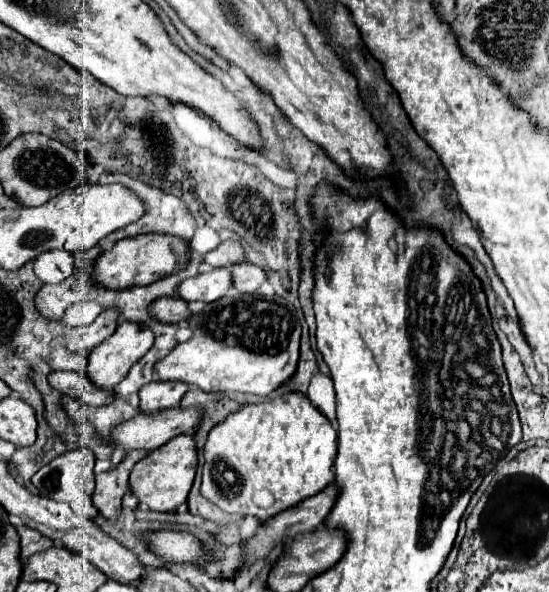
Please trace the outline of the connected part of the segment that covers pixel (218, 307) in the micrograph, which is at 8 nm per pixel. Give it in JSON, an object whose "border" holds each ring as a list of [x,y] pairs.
{"border":[[[239,294],[231,298],[221,298],[207,304],[205,310],[193,314],[189,326],[193,328],[193,338],[177,344],[165,358],[155,364],[153,370],[159,380],[179,380],[205,392],[249,392],[257,396],[267,396],[295,374],[301,324],[293,304],[289,300],[283,300],[281,296],[267,298],[261,294]]]}

